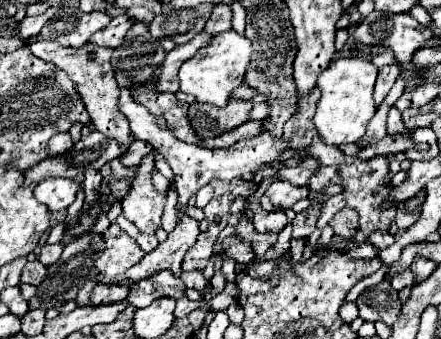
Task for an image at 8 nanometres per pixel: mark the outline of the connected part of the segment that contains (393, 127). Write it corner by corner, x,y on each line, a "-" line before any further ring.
393,107
393,109
389,111
389,117
387,117
387,131
389,131
391,135
395,135
395,133
405,133
405,131
407,131
407,129
403,127
401,111
399,111
397,107

